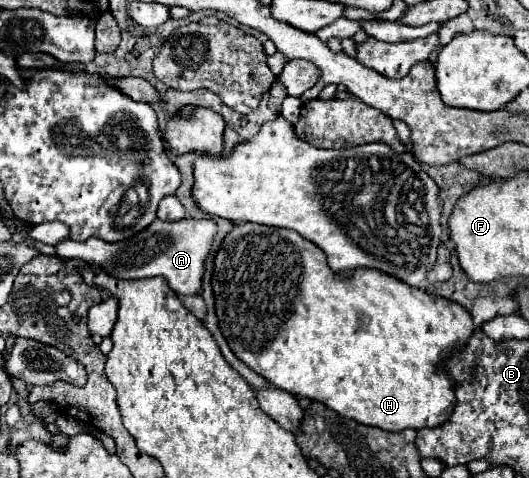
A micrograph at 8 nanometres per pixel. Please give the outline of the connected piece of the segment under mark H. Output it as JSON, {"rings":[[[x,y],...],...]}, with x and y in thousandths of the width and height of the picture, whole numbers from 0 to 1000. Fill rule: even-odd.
{"rings":[[[448,469],[422,498],[403,540],[399,603],[414,686],[433,728],[512,808],[603,837],[645,870],[732,904],[819,895],[849,879],[837,862],[860,845],[860,808],[826,766],[837,732],[868,732],[894,695],[890,657],[864,632],[777,603],[720,565],[633,573],[592,506],[558,481],[497,469]],[[497,732],[520,741],[520,757],[505,770],[486,757]]]}

